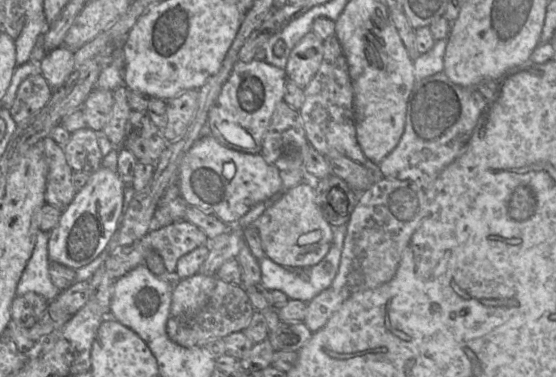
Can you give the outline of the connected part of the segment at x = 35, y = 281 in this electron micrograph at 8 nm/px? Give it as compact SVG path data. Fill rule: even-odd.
M39 231L32 256L17 284L16 297L33 292L50 302L61 292L49 276L48 241L49 233Z

